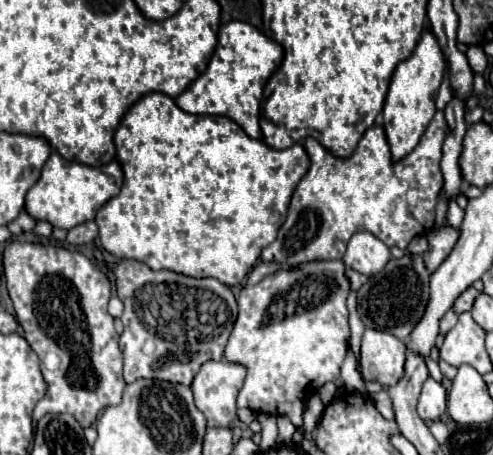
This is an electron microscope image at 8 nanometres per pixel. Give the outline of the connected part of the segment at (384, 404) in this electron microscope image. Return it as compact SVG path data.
M380 391L380 393L374 393L372 395L372 401L376 405L376 409L386 417L386 419L394 419L394 409L392 409L392 401L388 397L386 391Z

